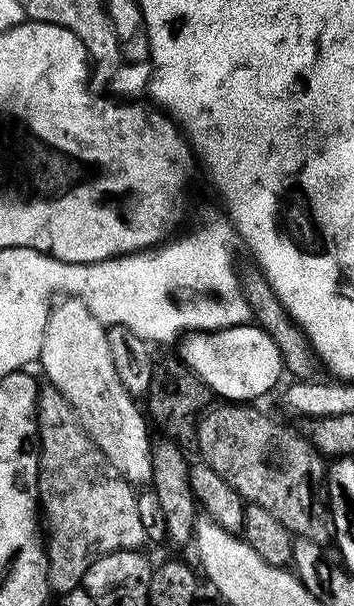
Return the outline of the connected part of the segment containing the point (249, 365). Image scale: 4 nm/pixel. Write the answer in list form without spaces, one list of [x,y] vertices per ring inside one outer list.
[[[253,321],[240,323],[222,331],[191,331],[180,340],[179,358],[205,382],[214,396],[238,405],[261,399],[283,376],[278,345]]]

